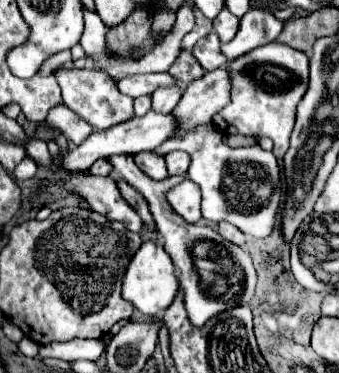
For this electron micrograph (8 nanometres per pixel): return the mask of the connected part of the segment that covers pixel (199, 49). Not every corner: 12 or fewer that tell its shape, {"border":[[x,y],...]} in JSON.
{"border":[[215,32],[193,46],[193,56],[205,70],[227,64]]}

